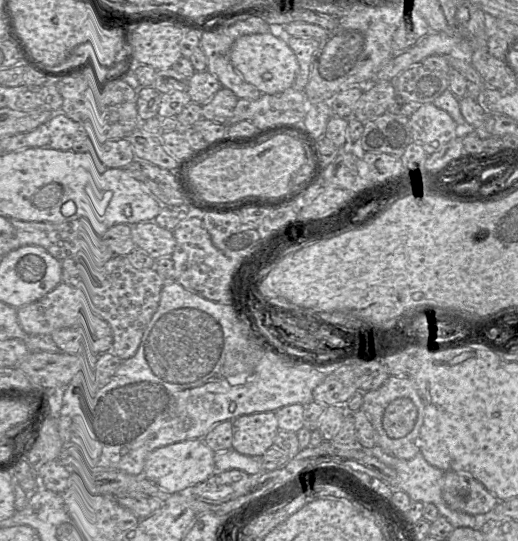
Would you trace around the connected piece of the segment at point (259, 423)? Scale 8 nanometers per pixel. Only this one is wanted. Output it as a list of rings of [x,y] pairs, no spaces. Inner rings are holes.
[[[275,412],[241,415],[232,423],[232,449],[247,456],[264,454],[272,446],[279,430]]]

